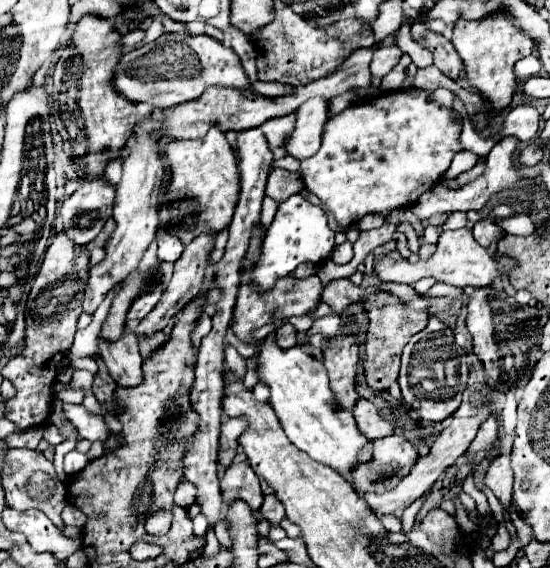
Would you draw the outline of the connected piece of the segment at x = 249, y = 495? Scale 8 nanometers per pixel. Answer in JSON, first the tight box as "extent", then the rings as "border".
{"extent":[220,462,264,510],"border":[[[248,462],[232,464],[230,468],[226,468],[224,476],[220,478],[220,490],[224,502],[244,500],[252,510],[258,510],[262,506],[264,494],[260,492],[258,476]]]}

